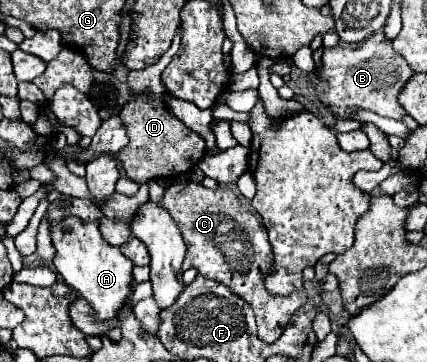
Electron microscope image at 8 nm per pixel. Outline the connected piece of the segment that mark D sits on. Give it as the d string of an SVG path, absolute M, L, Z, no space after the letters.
M178 29L178 35L174 37L170 49L158 59L158 63L142 69L142 71L128 73L128 87L134 97L126 101L126 105L120 109L118 115L126 127L130 141L126 147L122 147L122 151L118 151L116 159L122 167L122 171L130 179L134 179L138 185L142 185L150 179L186 173L194 165L198 165L200 159L204 157L204 139L196 131L188 129L164 103L164 99L170 97L170 93L166 91L166 87L160 79L160 73L176 55L179 47L180 29Z

